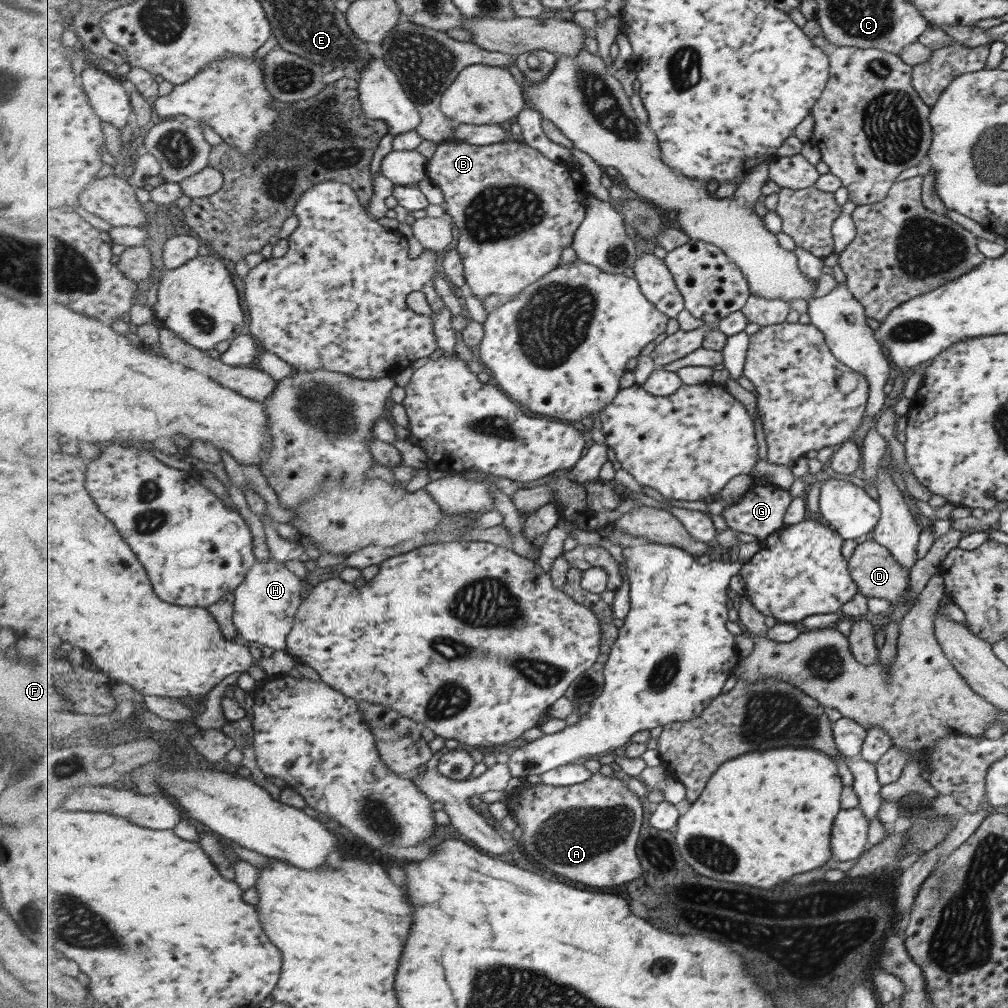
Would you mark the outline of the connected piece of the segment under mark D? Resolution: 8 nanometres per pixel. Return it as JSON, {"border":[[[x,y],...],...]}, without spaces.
{"border":[[[873,540],[857,543],[851,552],[848,565],[852,580],[856,581],[859,592],[866,598],[885,598],[892,608],[902,605],[905,601],[910,602],[910,608],[916,603],[917,597],[910,600],[906,596],[909,569],[897,564],[884,546]]]}

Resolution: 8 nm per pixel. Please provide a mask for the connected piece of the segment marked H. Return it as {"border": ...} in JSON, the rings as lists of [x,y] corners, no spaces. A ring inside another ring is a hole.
{"border":[[[273,558],[265,562],[257,559],[248,574],[244,576],[244,582],[234,592],[233,620],[239,636],[275,650],[287,649],[288,634],[292,631],[296,614],[303,603],[301,586],[303,578],[287,570],[283,562]]]}

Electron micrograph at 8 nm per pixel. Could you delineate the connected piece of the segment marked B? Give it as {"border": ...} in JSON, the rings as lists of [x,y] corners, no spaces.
{"border":[[[449,140],[436,147],[435,153],[428,161],[427,171],[429,178],[445,194],[447,214],[451,216],[460,233],[456,249],[459,251],[464,262],[466,282],[471,288],[472,294],[481,300],[487,298],[487,296],[491,296],[491,294],[499,296],[502,301],[511,300],[517,295],[520,295],[530,284],[536,283],[551,271],[555,271],[562,262],[565,249],[572,246],[574,236],[587,215],[589,193],[585,185],[585,176],[570,164],[564,165],[553,162],[553,160],[547,160],[537,147],[528,146],[526,143],[513,141],[512,143],[477,146],[475,144],[469,144],[467,141]]]}

